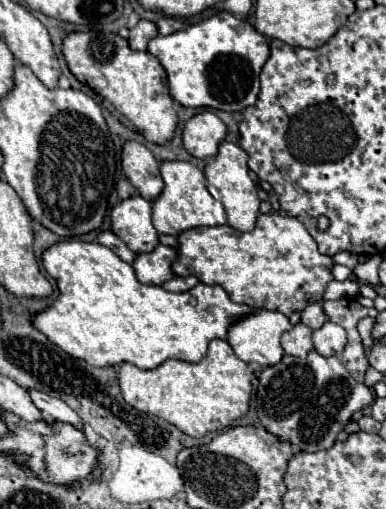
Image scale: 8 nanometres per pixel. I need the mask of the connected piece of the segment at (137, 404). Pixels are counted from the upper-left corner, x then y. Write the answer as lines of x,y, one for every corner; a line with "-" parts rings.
213,339
209,343
207,357
201,359
199,363
169,359
151,371
143,371
131,363
123,363
119,367
119,387
121,387
123,399
137,411
153,413
153,415
169,421
171,425
175,425
179,431
183,431
189,437
203,437
205,433
229,427
233,421
243,417
249,411
249,399
251,399
251,389
253,389
251,379
253,379
253,371
249,369
249,365
243,363
231,351
231,345
223,339

